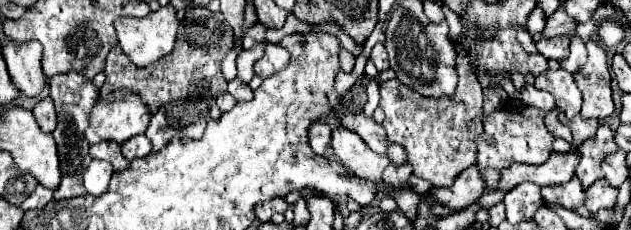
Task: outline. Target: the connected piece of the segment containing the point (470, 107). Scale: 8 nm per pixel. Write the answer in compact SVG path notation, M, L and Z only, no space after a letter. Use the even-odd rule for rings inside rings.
M457 51L456 71L458 84L452 98L427 99L427 97L421 97L419 93L411 91L409 87L399 85L397 79L389 79L389 81L381 83L379 107L385 111L383 129L387 131L389 141L405 147L409 163L413 165L413 173L421 179L427 179L433 187L449 187L461 171L465 171L467 167L471 167L475 163L475 151L477 151L475 139L483 133L483 87L478 82L465 51Z

